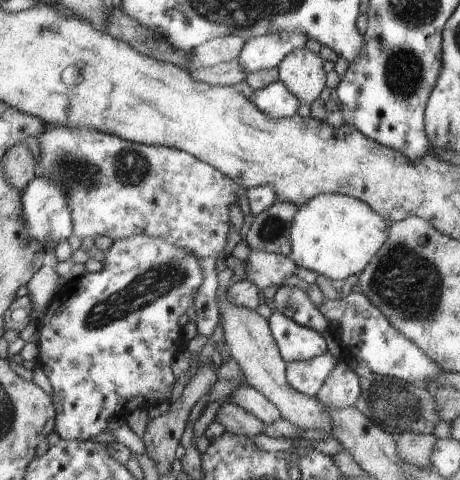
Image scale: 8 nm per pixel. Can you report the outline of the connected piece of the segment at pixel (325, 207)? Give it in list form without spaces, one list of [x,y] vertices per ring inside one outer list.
[[[319,194],[298,207],[290,228],[290,260],[330,280],[344,280],[361,273],[388,240],[390,221],[365,202],[343,194]]]

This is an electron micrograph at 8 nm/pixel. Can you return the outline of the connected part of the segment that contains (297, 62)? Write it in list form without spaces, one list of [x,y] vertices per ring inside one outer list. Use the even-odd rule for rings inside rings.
[[[306,47],[289,52],[277,66],[279,81],[302,103],[311,104],[326,88],[322,57]]]

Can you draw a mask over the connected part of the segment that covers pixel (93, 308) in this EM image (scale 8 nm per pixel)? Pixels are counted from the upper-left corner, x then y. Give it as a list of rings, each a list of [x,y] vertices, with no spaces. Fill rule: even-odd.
[[[146,235],[120,238],[120,240],[113,240],[112,246],[103,254],[104,268],[100,272],[87,273],[85,276],[72,279],[60,288],[60,292],[56,293],[50,300],[50,304],[45,309],[44,316],[40,318],[37,327],[37,347],[39,350],[37,362],[52,385],[53,405],[56,411],[54,431],[62,440],[85,441],[94,438],[94,435],[100,434],[100,432],[104,432],[107,427],[112,427],[116,420],[125,418],[129,412],[136,410],[136,408],[147,408],[153,412],[156,406],[162,402],[171,404],[172,388],[176,384],[176,377],[171,364],[184,346],[178,318],[192,306],[194,298],[196,298],[196,294],[204,282],[204,274],[202,274],[202,268],[200,268],[200,262],[196,260],[196,256],[192,256],[192,252],[186,252],[182,248],[172,246],[160,238],[152,238]]]

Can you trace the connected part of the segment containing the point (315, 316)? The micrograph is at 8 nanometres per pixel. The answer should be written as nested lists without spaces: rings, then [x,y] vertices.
[[[282,285],[275,293],[273,301],[277,310],[296,324],[312,328],[321,334],[329,331],[328,320],[299,286]]]

